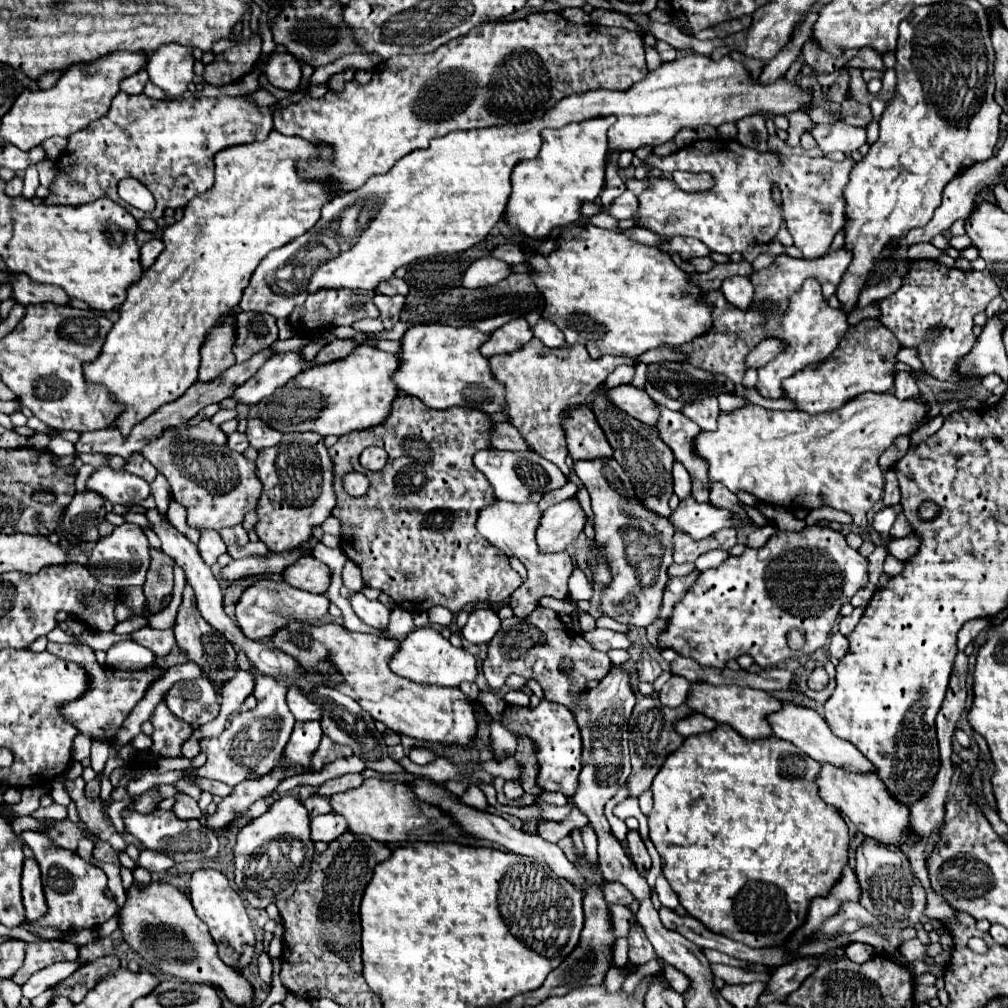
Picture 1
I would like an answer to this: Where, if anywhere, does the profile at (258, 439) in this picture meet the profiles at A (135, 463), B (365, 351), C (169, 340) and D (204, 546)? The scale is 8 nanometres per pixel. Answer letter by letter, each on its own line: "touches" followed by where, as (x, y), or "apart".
A: apart
B: touches (270, 426)
C: apart
D: apart

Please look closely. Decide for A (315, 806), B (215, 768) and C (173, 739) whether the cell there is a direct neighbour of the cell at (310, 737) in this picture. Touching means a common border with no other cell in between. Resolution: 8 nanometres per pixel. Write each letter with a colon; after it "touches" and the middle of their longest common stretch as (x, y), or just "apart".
A: apart
B: touches (287, 742)
C: apart

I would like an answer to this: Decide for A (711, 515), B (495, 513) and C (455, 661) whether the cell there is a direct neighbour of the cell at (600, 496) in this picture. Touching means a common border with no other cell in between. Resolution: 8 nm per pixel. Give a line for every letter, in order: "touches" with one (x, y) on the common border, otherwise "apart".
A: touches (672, 523)
B: apart
C: apart

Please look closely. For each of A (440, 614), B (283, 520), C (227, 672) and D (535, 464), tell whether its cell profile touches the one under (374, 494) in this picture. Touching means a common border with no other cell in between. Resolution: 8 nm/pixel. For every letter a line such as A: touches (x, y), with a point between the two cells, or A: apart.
A: touches (442, 606)
B: touches (332, 480)
C: apart
D: touches (482, 471)

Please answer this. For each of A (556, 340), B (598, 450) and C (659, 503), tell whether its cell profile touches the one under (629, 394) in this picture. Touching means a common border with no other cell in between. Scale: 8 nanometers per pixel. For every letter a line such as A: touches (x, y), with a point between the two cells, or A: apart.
A: apart
B: apart
C: touches (625, 412)

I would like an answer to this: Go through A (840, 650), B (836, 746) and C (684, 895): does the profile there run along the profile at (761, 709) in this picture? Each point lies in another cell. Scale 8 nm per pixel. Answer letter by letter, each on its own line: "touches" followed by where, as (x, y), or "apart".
A: apart
B: touches (771, 714)
C: touches (742, 735)

